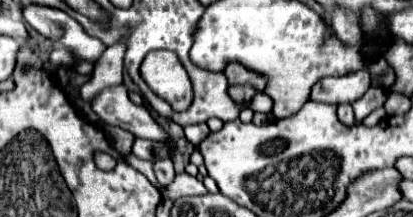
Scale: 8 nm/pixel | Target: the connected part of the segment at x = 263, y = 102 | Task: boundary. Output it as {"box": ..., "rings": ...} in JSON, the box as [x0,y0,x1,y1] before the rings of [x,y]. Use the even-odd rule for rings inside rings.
{"box":[249,93,273,113],"rings":[[[258,93],[250,102],[249,107],[253,112],[270,113],[273,100],[265,93]]]}

